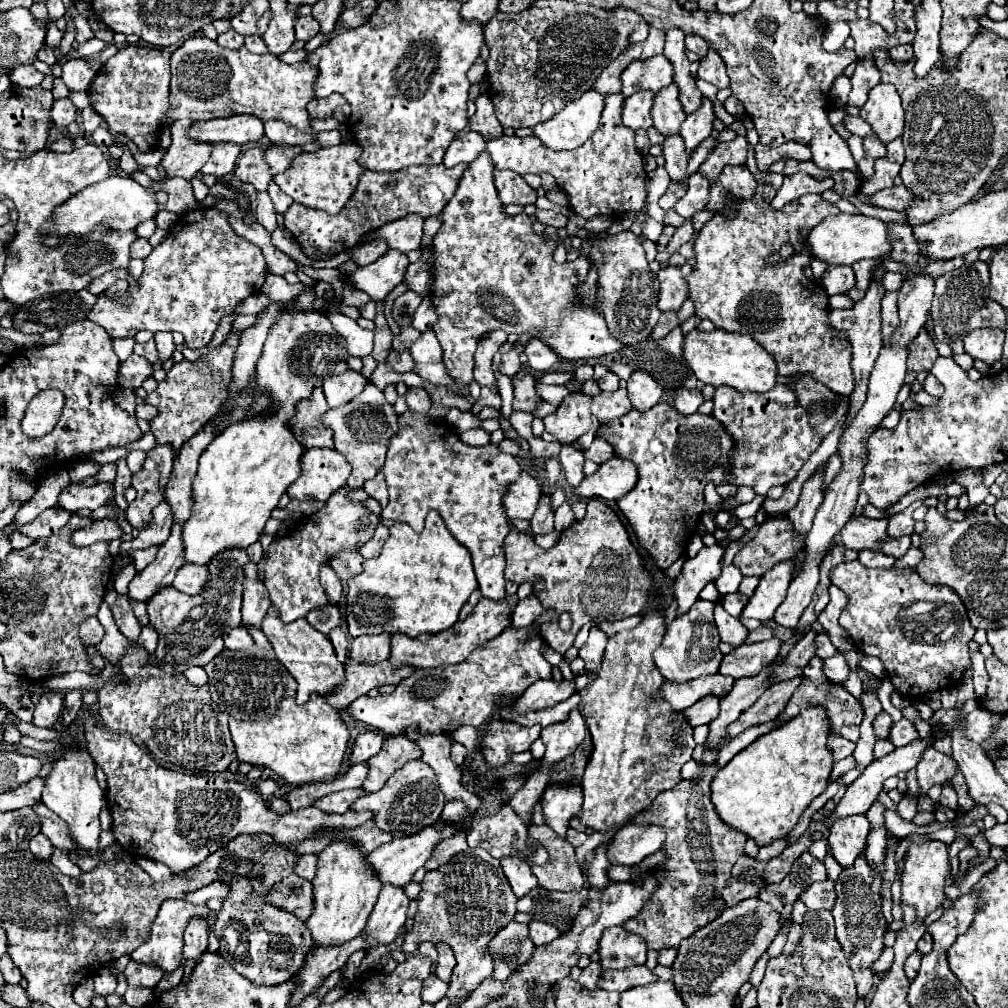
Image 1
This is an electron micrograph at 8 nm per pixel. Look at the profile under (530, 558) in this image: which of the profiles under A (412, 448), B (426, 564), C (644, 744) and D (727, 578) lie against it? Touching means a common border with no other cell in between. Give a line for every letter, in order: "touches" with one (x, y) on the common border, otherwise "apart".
A: touches (503, 555)
B: apart
C: touches (645, 607)
D: apart

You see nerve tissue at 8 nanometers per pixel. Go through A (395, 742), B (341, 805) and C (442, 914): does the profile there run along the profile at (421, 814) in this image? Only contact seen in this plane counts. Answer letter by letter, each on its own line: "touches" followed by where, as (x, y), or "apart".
A: touches (392, 775)
B: touches (357, 799)
C: apart

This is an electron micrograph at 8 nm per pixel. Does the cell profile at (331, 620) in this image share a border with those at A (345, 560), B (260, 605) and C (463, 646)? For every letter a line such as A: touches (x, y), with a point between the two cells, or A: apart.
A: apart
B: apart
C: apart

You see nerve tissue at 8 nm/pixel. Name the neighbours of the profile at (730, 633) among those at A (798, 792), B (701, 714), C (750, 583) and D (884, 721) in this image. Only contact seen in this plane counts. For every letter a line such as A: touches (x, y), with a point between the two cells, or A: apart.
A: apart
B: apart
C: apart
D: apart

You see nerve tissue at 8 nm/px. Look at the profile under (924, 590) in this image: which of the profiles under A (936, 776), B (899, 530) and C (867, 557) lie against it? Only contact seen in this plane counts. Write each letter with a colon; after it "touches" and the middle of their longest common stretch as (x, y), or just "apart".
A: apart
B: apart
C: touches (872, 568)

